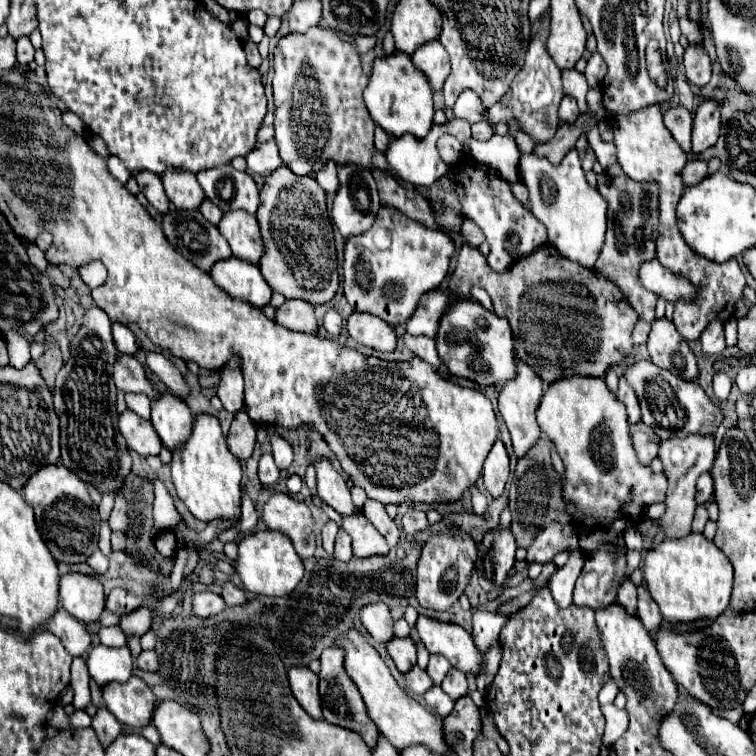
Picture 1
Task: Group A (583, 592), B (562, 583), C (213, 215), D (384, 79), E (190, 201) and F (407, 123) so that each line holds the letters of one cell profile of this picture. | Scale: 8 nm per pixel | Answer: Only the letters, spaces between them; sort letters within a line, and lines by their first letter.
A
B
C
D F
E

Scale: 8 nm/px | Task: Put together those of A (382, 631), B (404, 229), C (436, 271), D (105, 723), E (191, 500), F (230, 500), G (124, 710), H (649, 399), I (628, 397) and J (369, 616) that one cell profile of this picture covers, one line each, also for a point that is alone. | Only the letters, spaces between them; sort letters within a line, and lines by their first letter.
A J
B C
D
E F
G
H
I

